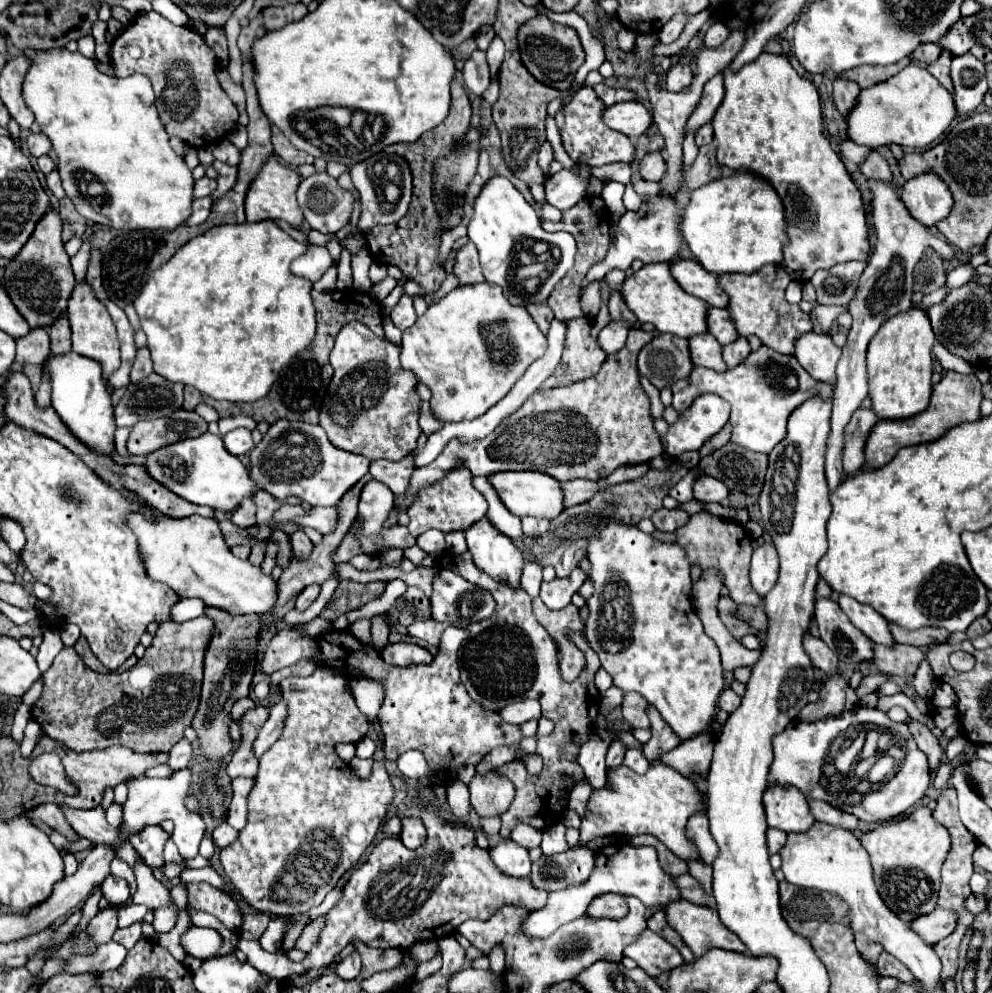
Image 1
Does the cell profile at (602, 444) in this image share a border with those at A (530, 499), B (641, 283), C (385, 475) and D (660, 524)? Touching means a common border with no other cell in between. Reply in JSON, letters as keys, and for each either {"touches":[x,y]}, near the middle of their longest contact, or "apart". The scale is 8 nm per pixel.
{"A":{"touches":[528,470]},"B":{"touches":[646,328]},"C":{"touches":[408,485]},"D":"apart"}

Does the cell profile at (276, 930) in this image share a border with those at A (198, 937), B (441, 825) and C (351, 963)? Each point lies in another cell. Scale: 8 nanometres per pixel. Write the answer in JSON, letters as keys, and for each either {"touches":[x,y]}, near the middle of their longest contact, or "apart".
{"A":"apart","B":{"touches":[264,948]},"C":"apart"}

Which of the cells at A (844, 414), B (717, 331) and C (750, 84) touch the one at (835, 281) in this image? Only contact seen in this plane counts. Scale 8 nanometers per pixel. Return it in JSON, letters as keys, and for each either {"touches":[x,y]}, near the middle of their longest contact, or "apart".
{"A":{"touches":[857,283]},"B":"apart","C":{"touches":[834,265]}}

